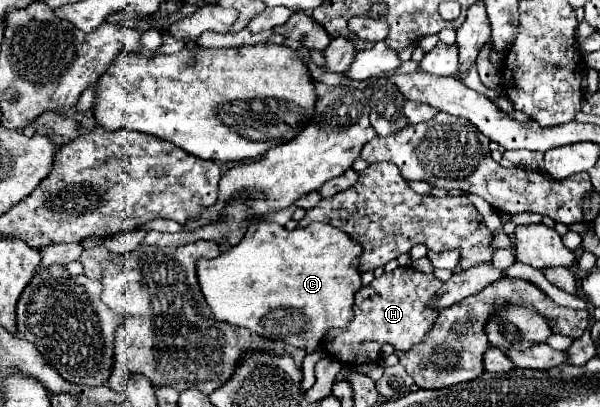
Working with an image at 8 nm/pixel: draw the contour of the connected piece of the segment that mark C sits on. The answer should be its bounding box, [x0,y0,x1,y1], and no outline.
[197,222,361,352]

